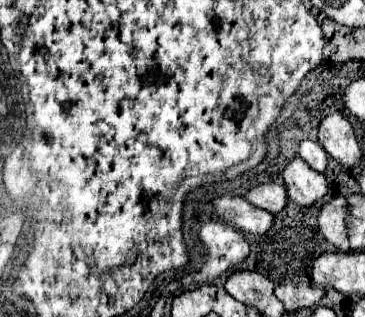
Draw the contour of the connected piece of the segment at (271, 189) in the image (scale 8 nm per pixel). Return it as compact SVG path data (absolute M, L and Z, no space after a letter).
M260 183L246 191L244 199L264 211L278 213L286 207L286 187L278 183Z

